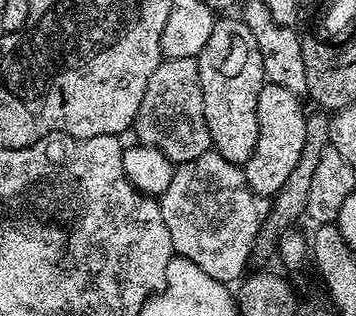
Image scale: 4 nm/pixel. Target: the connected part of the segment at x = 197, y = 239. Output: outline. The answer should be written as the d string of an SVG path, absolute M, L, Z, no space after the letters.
M214 149L197 159L180 162L169 187L160 194L159 202L176 256L189 259L226 285L244 276L259 236L261 212L256 194L248 187L240 166L229 163Z

